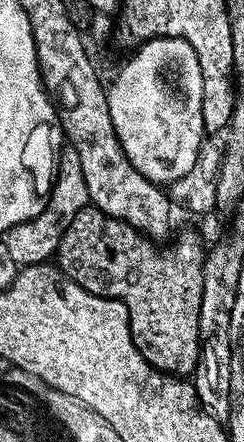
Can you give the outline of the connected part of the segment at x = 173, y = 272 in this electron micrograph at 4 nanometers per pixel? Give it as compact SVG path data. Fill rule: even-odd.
M82 209L61 235L57 268L69 280L77 282L85 291L98 297L113 297L124 301L131 320L131 334L135 346L144 359L162 373L186 378L194 374L199 363L199 320L203 294L203 259L205 244L195 233L183 233L168 249L158 249L156 242L138 233L129 223L113 219L100 209Z

